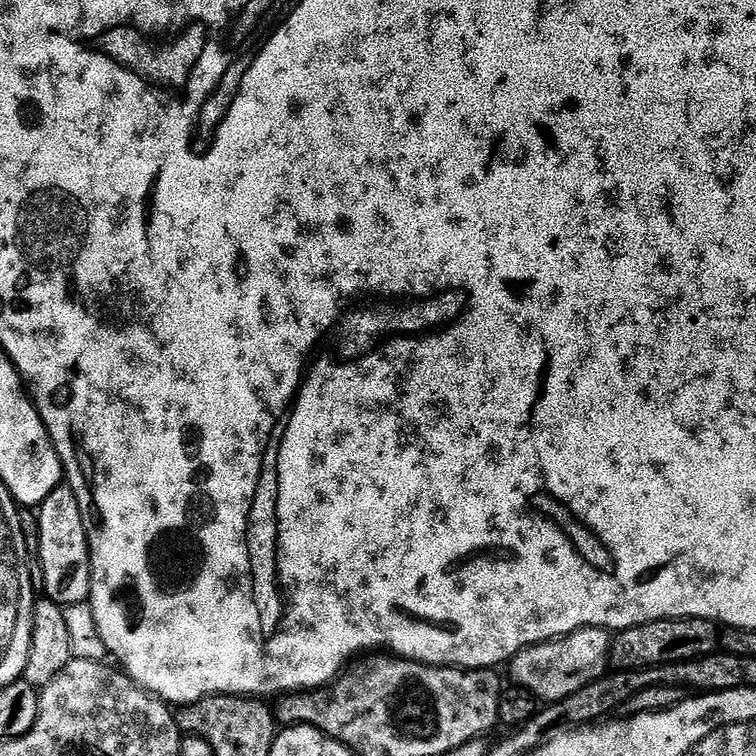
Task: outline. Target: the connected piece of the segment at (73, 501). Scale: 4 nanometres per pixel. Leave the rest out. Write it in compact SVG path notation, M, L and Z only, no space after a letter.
M67 486L54 489L39 505L39 512L43 595L61 606L85 603L92 594L92 563L88 553L88 529L74 490Z

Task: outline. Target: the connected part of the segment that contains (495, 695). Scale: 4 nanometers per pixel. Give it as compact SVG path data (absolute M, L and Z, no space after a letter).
M428 664L428 688L436 696L438 710L440 710L440 734L448 736L450 746L446 750L452 751L452 746L462 747L462 742L471 743L472 740L480 740L491 730L497 727L500 719L500 675L496 670L465 670L463 668L436 668Z

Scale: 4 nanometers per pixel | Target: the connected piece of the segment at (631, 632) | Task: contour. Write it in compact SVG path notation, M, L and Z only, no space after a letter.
M655 620L639 624L615 633L610 660L620 670L643 670L706 659L721 651L720 632L721 625L715 620Z

